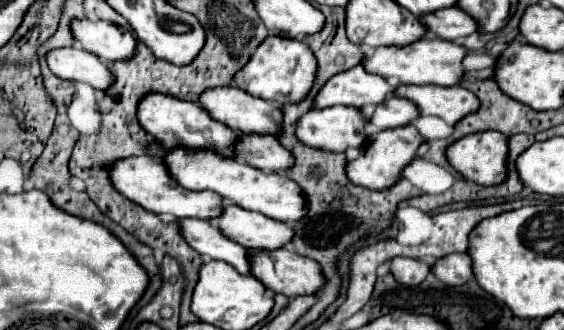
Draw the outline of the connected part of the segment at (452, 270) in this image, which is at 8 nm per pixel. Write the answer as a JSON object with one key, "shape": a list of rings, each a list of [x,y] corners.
{"shape":[[[470,254],[444,256],[432,266],[432,272],[438,280],[442,280],[448,286],[462,286],[474,276]]]}

